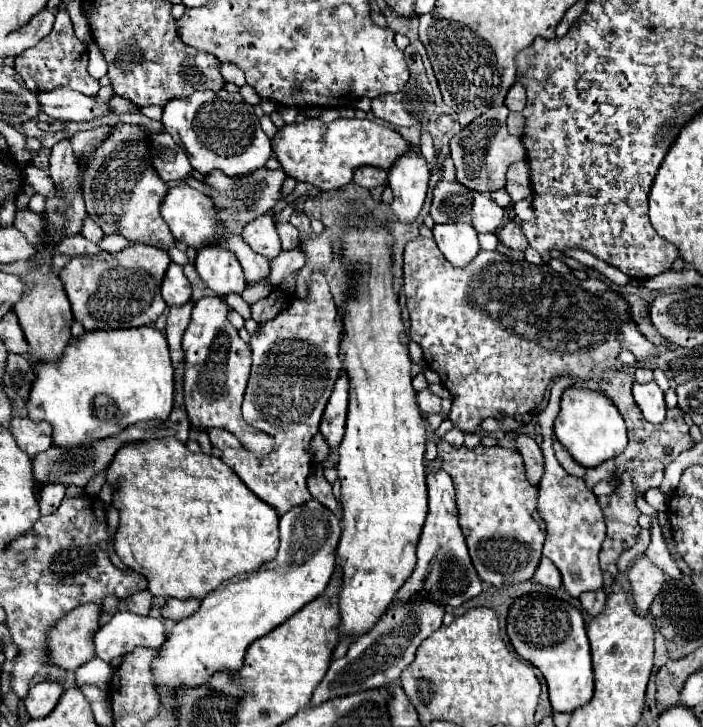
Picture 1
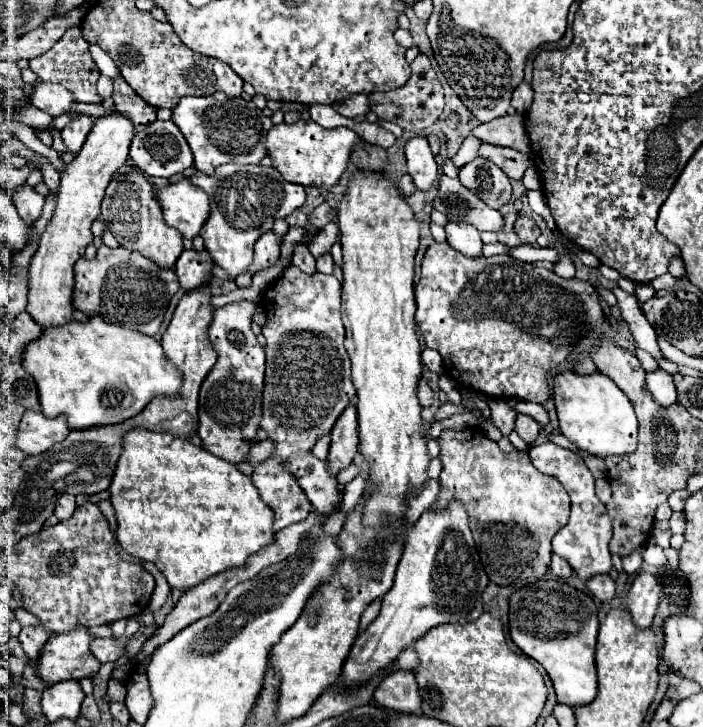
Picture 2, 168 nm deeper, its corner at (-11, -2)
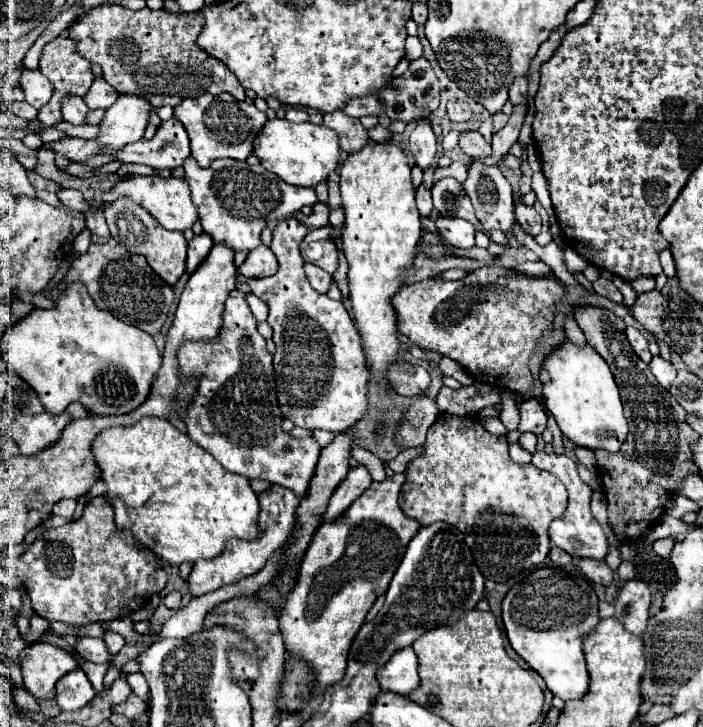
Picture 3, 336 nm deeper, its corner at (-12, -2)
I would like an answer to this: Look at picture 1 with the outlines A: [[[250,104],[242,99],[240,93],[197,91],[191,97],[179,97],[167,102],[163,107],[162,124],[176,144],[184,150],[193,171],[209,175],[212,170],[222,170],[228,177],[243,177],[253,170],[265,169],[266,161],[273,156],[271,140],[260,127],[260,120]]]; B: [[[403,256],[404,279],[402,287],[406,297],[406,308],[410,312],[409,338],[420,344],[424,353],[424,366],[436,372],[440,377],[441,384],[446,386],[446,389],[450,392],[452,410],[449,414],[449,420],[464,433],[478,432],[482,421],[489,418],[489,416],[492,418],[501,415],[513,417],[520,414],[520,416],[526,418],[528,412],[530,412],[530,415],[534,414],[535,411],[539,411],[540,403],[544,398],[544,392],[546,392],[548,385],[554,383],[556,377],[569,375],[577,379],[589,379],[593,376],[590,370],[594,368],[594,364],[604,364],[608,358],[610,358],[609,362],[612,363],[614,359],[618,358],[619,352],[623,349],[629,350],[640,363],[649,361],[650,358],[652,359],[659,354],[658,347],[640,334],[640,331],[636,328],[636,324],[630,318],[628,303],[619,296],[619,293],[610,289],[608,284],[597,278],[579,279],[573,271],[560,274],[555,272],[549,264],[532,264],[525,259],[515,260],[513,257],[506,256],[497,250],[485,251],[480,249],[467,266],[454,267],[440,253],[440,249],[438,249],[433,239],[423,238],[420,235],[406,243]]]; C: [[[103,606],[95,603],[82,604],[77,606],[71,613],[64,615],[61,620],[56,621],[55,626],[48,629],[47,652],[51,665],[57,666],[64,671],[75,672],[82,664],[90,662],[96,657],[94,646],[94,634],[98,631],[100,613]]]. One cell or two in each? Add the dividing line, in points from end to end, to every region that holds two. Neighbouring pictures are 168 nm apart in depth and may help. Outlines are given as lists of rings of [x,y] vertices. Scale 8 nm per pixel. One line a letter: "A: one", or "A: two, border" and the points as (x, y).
A: one
B: one
C: one

